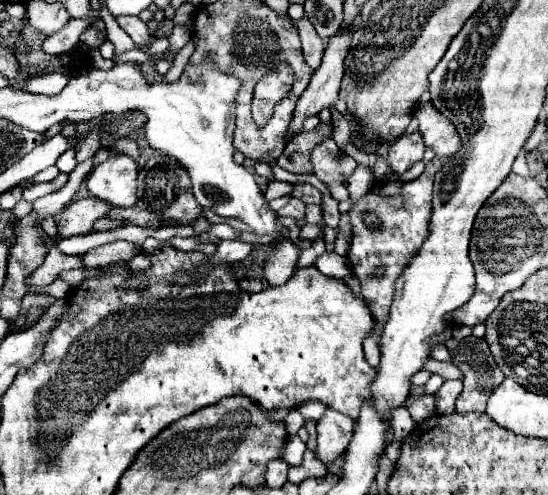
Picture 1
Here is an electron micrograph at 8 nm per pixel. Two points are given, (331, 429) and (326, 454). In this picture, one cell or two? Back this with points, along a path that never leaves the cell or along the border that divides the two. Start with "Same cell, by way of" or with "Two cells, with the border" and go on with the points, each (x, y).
Same cell, by way of (332, 446)

